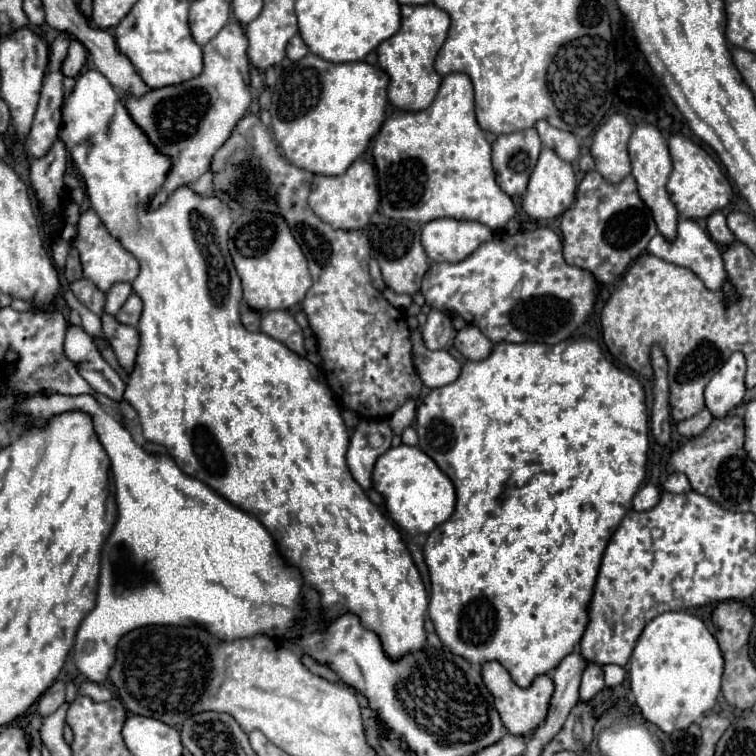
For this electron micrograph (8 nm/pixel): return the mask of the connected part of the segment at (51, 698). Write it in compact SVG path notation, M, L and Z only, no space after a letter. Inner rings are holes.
M55 681L39 699L37 709L41 717L47 717L51 713L55 713L55 709L59 709L59 705L65 701L65 683L63 681Z

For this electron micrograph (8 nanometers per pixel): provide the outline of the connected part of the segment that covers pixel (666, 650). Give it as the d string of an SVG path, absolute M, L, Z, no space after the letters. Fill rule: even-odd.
M667 611L649 621L629 661L631 691L635 695L641 713L647 721L657 725L665 733L687 729L699 715L709 711L715 705L717 695L721 691L721 677L723 677L723 653L719 649L719 643L709 633L705 623L687 611Z

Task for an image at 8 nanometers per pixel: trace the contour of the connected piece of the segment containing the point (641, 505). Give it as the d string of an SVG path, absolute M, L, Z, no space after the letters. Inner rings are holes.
M645 485L637 491L633 497L633 509L635 511L647 511L659 501L659 489L655 485Z

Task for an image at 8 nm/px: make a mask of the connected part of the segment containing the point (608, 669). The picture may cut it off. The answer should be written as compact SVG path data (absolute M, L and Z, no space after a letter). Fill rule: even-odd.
M603 665L603 675L605 675L607 687L617 687L617 685L623 683L625 669L619 667L619 665Z

